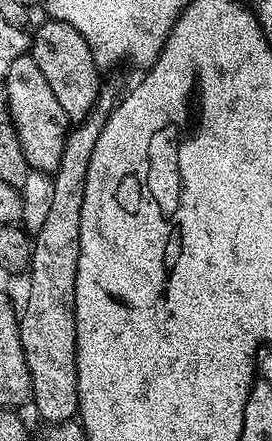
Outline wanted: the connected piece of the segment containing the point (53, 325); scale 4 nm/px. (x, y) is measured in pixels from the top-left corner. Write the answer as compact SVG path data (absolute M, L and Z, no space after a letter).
M102 84L89 112L66 132L63 157L51 175L51 207L43 227L31 241L27 278L29 294L25 309L20 310L19 339L31 371L31 405L48 423L69 423L77 417L77 344L75 343L75 275L79 267L79 227L83 219L83 187L87 187L87 167L95 143L107 119L117 106L119 92L113 85Z

